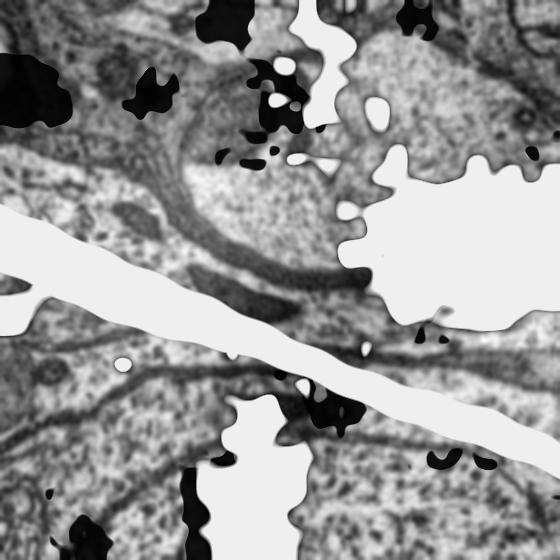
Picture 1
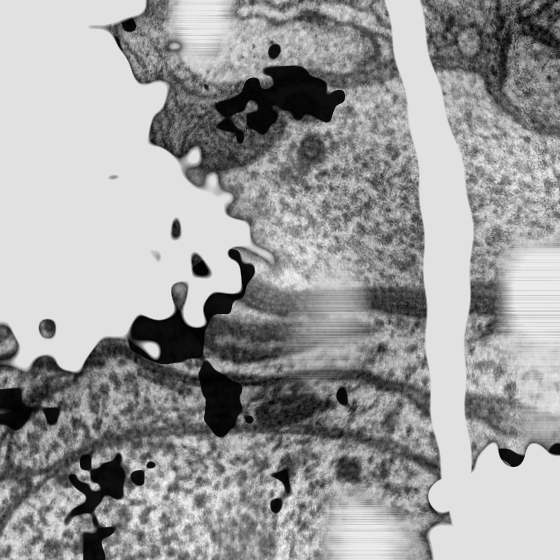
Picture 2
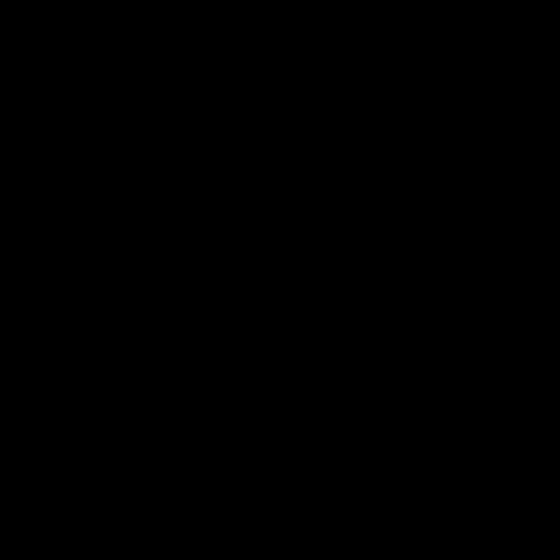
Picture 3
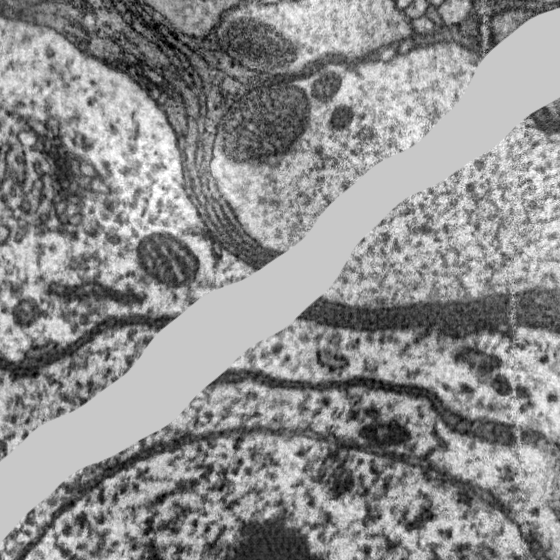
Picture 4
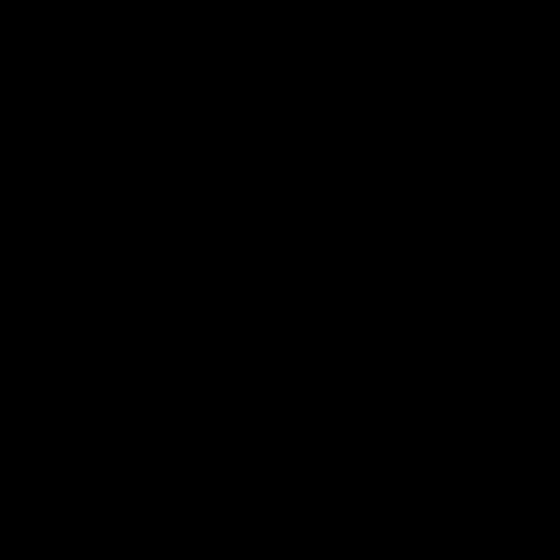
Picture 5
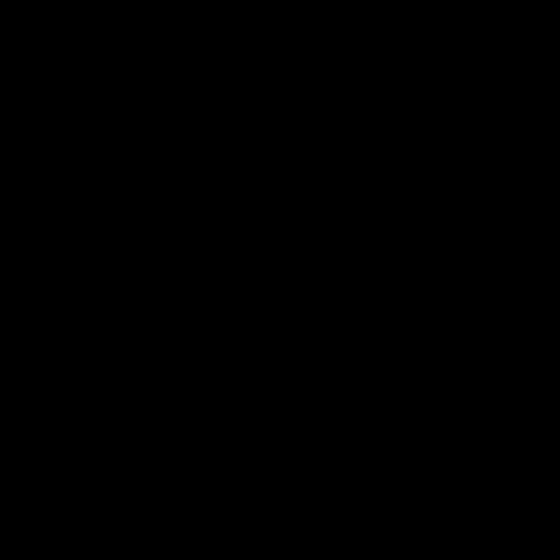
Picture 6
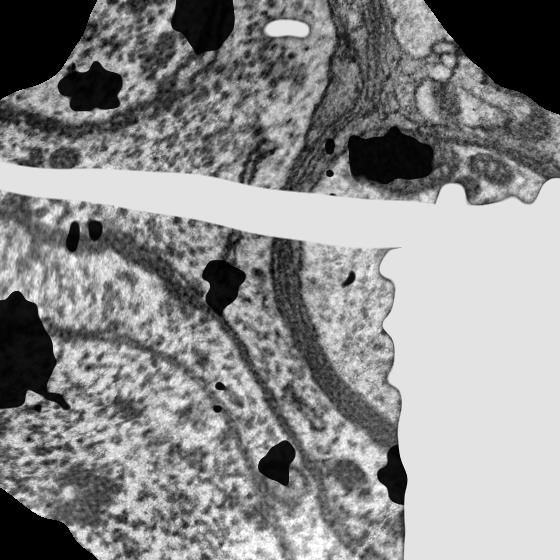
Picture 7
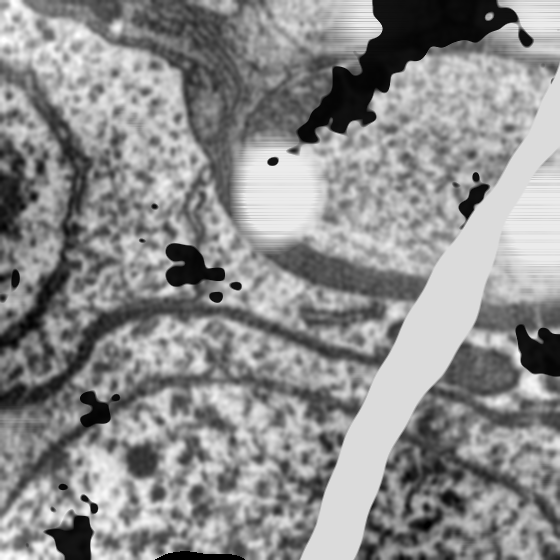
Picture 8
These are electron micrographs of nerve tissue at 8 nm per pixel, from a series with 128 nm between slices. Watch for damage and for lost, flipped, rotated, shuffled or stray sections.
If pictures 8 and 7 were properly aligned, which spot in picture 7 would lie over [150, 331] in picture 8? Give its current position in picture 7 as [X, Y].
[157, 290]

